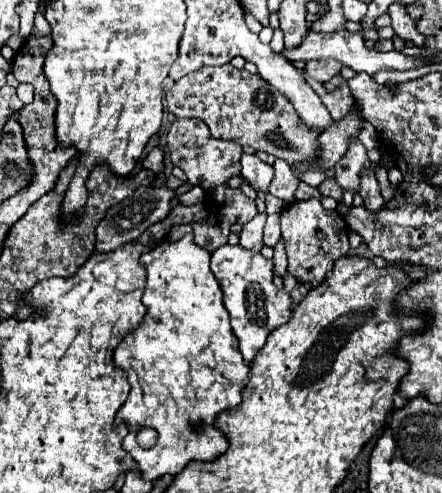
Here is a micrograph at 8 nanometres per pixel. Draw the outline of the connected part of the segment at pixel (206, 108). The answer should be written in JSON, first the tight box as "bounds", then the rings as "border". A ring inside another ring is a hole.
{"bounds":[165,65,333,187],"border":[[[221,65],[213,69],[197,69],[197,73],[189,73],[177,79],[175,85],[167,91],[165,99],[167,99],[169,113],[173,113],[175,117],[197,117],[209,127],[209,131],[217,139],[229,139],[239,145],[251,145],[255,151],[265,151],[269,155],[275,155],[277,159],[287,161],[293,175],[311,187],[319,187],[325,179],[333,179],[333,169],[323,171],[323,169],[317,169],[315,165],[317,163],[317,137],[319,137],[317,129],[309,129],[299,119],[293,105],[289,105],[289,99],[281,97],[281,93],[277,93],[277,89],[273,89],[259,75],[247,73],[245,69],[235,69],[231,65]],[[299,165],[307,165],[307,169],[297,171]]]}

